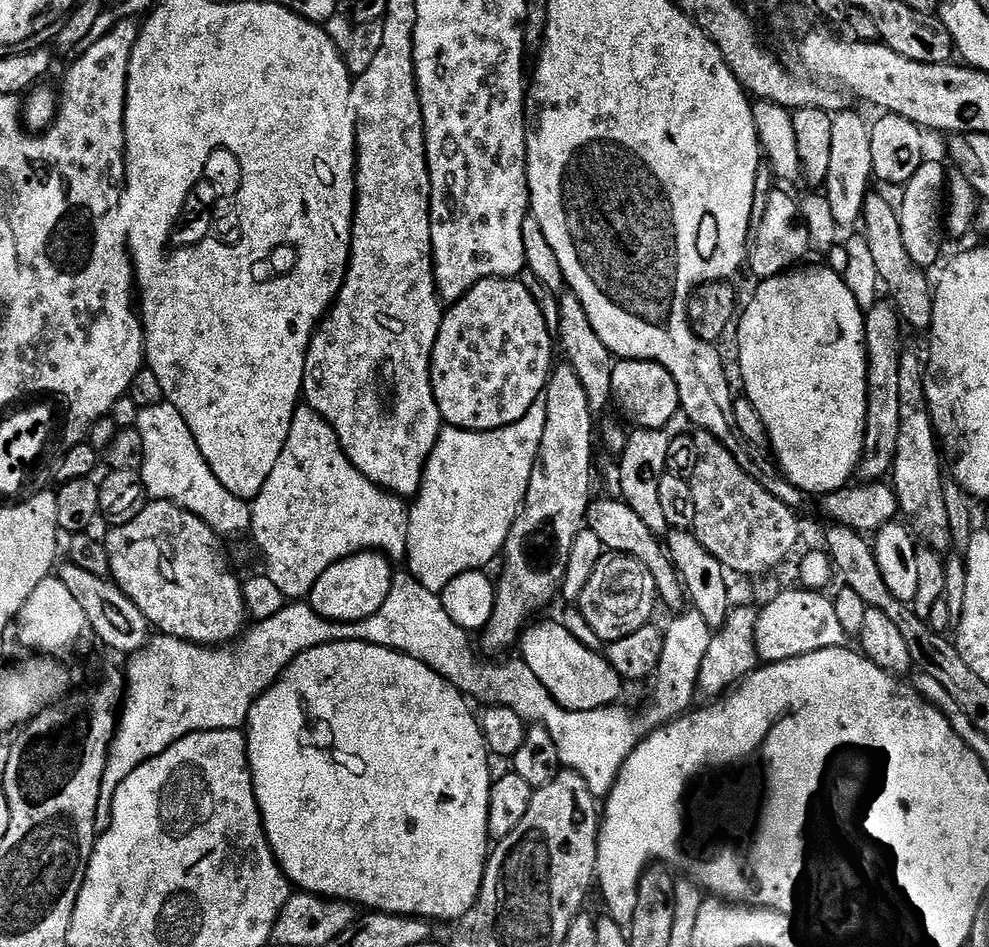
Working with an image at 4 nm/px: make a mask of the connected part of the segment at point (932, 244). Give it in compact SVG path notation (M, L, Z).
M932 158L925 159L923 166L910 178L907 184L903 185L902 192L904 197L898 200L898 215L900 225L902 226L902 243L906 245L906 254L910 254L910 262L914 262L916 267L923 270L932 270L936 263L939 265L940 260L940 243L946 240L946 228L942 221L946 216L946 168L943 168L938 161Z

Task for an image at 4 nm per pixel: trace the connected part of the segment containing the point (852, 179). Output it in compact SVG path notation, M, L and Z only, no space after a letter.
M855 110L837 112L832 116L830 130L830 174L826 174L822 185L823 195L829 200L834 222L840 230L852 228L861 223L864 214L864 203L870 194L868 188L874 184L872 159L870 158L869 121L864 121Z

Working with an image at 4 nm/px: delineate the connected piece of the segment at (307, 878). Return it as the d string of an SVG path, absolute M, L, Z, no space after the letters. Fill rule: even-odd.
M338 641L306 650L258 697L246 725L252 785L268 844L284 875L297 889L326 896L329 900L347 900L373 913L419 917L428 922L460 920L475 909L490 855L488 815L494 775L488 769L490 753L477 713L472 713L467 703L462 692L418 658L366 641Z

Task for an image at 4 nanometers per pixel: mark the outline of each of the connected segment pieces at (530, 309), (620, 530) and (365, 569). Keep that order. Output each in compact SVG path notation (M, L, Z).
M495 276L489 280L478 282L462 299L455 301L445 311L444 321L438 330L438 338L432 351L432 389L434 390L434 398L438 402L441 421L445 425L464 428L468 432L493 432L521 420L530 410L530 406L534 406L534 402L543 397L548 387L548 381L554 367L552 344L554 348L554 333L546 326L546 318L542 314L538 302L534 302L534 294L530 294L530 290L526 290L523 279Z
M623 499L600 500L588 509L587 527L604 543L605 549L609 553L619 554L621 556L633 556L650 574L656 583L656 594L661 605L664 604L672 611L672 614L680 614L686 608L686 593L684 591L684 582L675 564L672 563L672 557L669 556L667 547L662 543L661 537L652 533L650 526L630 510L630 506L624 503Z
M357 552L332 564L318 582L314 582L310 603L322 618L336 624L357 624L378 613L391 594L394 564L389 557L379 552Z

